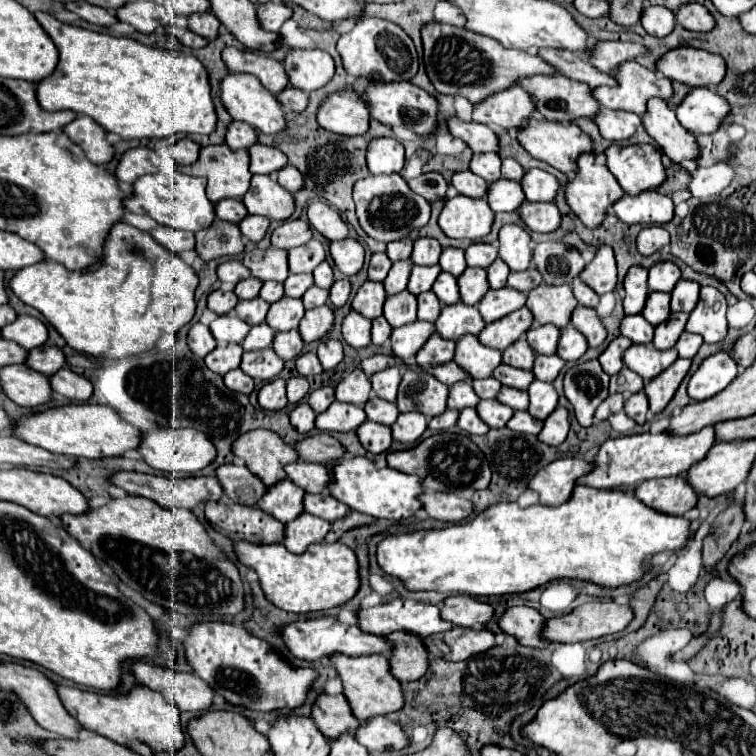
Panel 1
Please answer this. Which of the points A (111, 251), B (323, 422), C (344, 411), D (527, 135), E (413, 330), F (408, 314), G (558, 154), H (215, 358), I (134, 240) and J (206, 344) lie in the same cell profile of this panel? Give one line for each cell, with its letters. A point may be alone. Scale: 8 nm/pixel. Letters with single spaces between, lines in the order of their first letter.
A I
B C
D G
E
F
H
J

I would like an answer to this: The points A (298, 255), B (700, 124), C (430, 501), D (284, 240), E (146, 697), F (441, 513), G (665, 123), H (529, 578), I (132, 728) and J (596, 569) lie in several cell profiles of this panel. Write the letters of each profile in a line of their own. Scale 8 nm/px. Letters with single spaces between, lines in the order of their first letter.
A
B
C F
D
E I
G
H J

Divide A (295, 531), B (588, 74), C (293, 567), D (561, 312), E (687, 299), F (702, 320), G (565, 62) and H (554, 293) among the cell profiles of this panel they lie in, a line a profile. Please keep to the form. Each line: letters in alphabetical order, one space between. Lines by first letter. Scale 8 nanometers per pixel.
A
B G
C
D H
E
F

